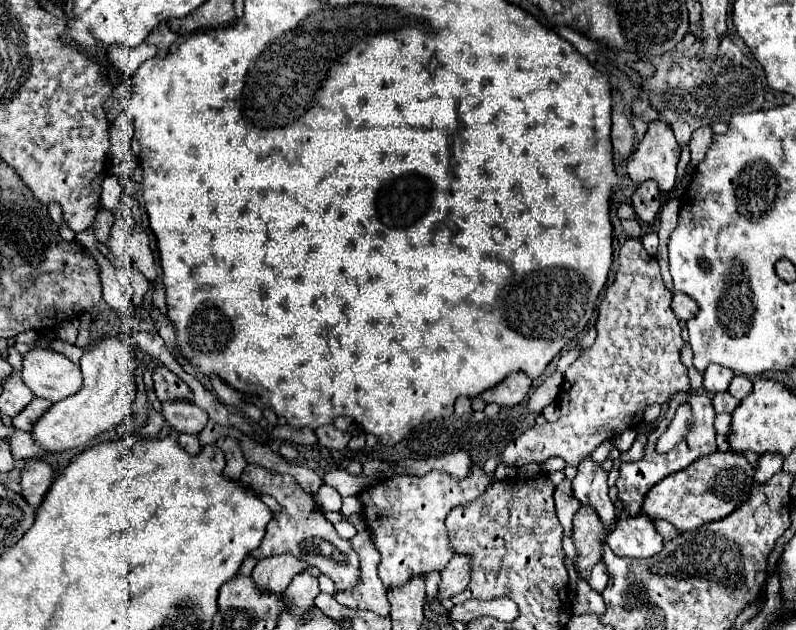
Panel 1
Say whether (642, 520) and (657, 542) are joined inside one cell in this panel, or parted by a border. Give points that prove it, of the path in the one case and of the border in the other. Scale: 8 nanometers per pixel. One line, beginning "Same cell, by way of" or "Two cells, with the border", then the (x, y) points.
Same cell, by way of (649, 530), (652, 542)

